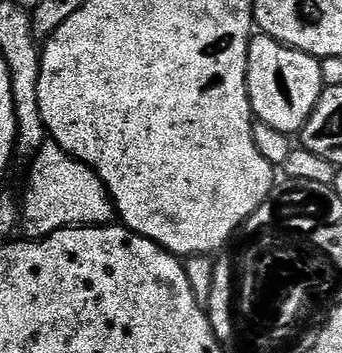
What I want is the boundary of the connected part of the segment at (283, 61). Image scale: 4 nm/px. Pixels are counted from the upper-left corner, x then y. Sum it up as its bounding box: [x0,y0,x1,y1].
[248,34,323,134]

